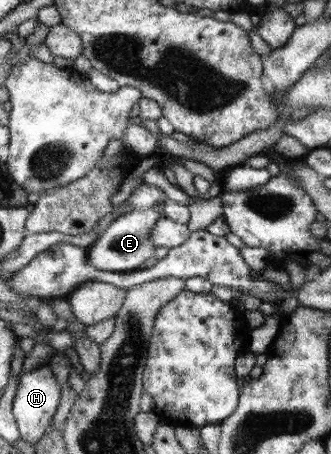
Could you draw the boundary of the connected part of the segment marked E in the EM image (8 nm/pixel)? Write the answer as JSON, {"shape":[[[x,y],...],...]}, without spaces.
{"shape":[[[152,207],[132,210],[114,219],[101,236],[98,236],[96,242],[87,249],[90,265],[113,272],[128,272],[142,268],[145,261],[155,257],[157,247],[150,239],[150,232],[154,230],[160,217],[160,213]]]}

